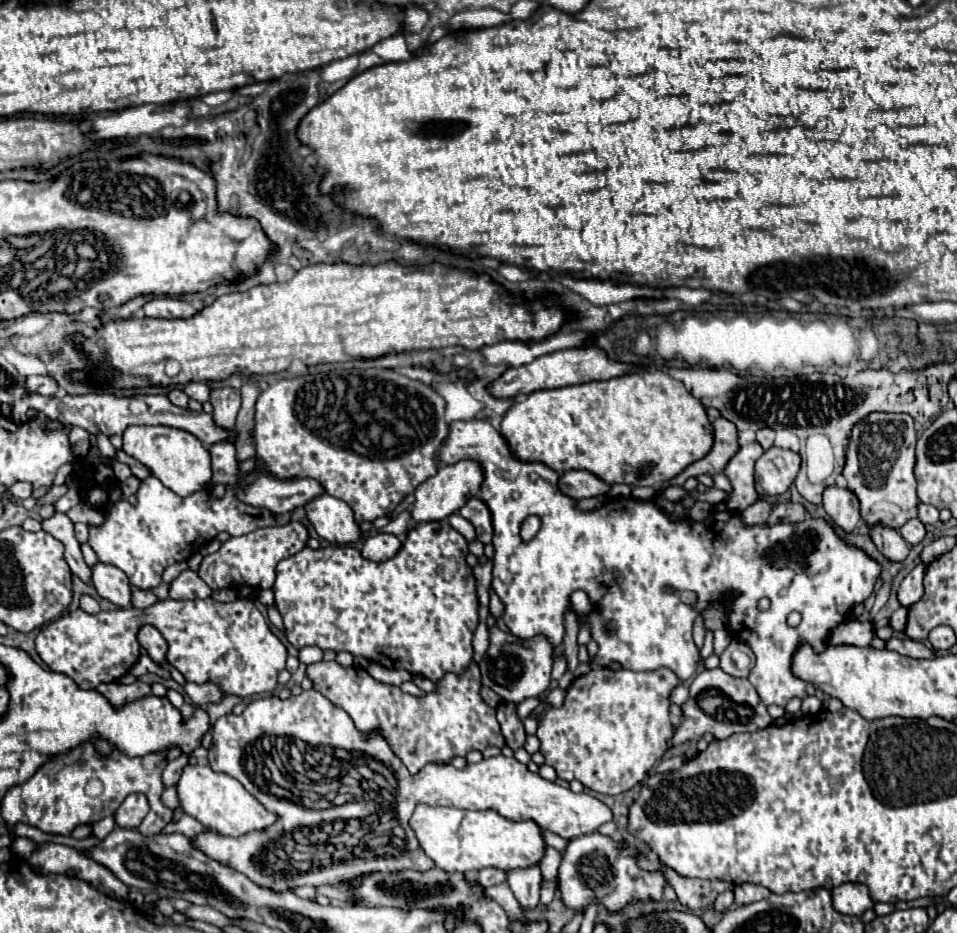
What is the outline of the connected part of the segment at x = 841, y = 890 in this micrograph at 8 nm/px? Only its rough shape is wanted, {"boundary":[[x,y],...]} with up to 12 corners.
{"boundary":[[863,884],[835,886],[835,910],[861,916],[873,908]]}

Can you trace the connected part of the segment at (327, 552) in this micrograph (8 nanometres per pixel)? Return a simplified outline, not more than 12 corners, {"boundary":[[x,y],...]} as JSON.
{"boundary":[[447,520],[371,562],[277,566],[297,648],[439,682],[473,662],[479,598]]}

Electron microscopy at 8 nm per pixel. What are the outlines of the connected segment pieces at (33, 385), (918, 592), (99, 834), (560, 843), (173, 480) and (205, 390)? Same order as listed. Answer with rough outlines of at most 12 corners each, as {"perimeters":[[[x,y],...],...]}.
{"perimeters":[[[29,376],[27,392],[53,396],[57,384],[49,376]],[[917,564],[901,582],[897,600],[909,608],[923,596],[925,564]],[[113,818],[93,824],[93,836],[101,840],[115,828]],[[541,830],[543,838],[549,846],[557,848],[563,852],[567,846],[567,840],[561,836],[549,832],[549,830]],[[129,426],[123,450],[179,496],[209,490],[211,454],[169,426]],[[204,382],[185,386],[185,392],[199,402],[208,402],[210,387]]]}

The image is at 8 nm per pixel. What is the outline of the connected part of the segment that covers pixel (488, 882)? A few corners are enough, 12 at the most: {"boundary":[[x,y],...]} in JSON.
{"boundary":[[479,870],[479,882],[489,888],[505,882],[503,870]]}

